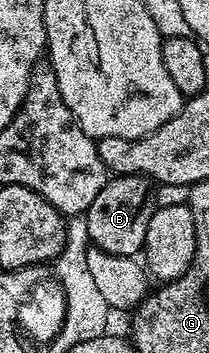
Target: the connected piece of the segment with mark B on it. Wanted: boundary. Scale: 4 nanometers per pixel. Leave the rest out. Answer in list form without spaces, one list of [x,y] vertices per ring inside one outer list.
[[[114,175],[107,178],[85,212],[89,242],[108,255],[137,256],[145,248],[146,226],[151,216],[151,212],[146,211],[149,186],[151,184],[141,175]]]

